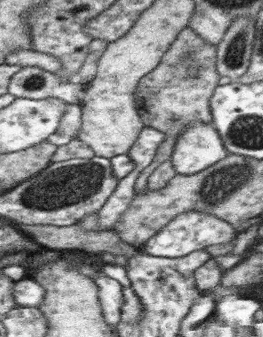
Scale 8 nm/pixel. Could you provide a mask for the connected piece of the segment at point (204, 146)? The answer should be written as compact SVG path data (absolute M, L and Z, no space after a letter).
M193 123L177 139L169 161L173 163L177 175L197 175L227 155L229 151L213 125Z

